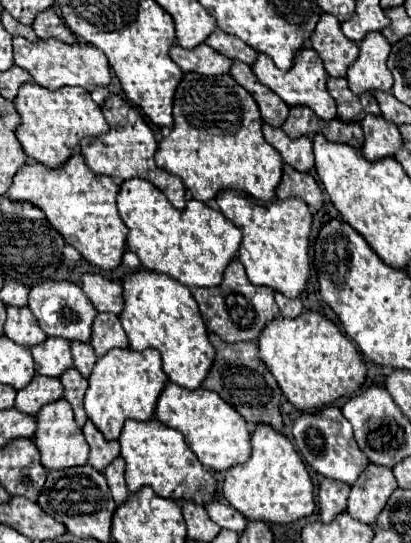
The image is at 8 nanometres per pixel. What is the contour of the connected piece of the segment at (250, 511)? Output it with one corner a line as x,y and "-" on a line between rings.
267,426
255,428
251,444
251,458
245,464
227,470
223,484
225,500
251,522
261,520
271,524
291,524
311,516
315,510
313,482
293,444
281,432

